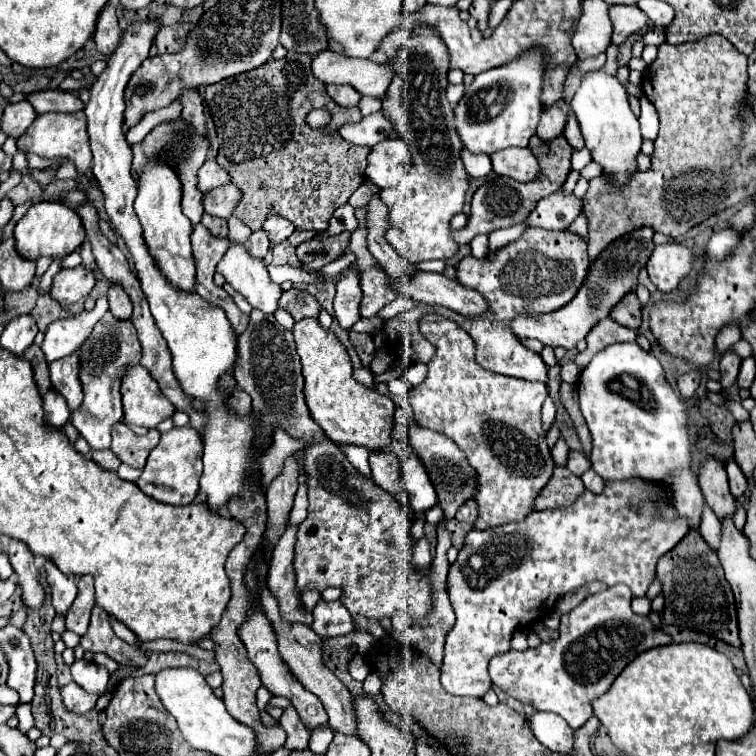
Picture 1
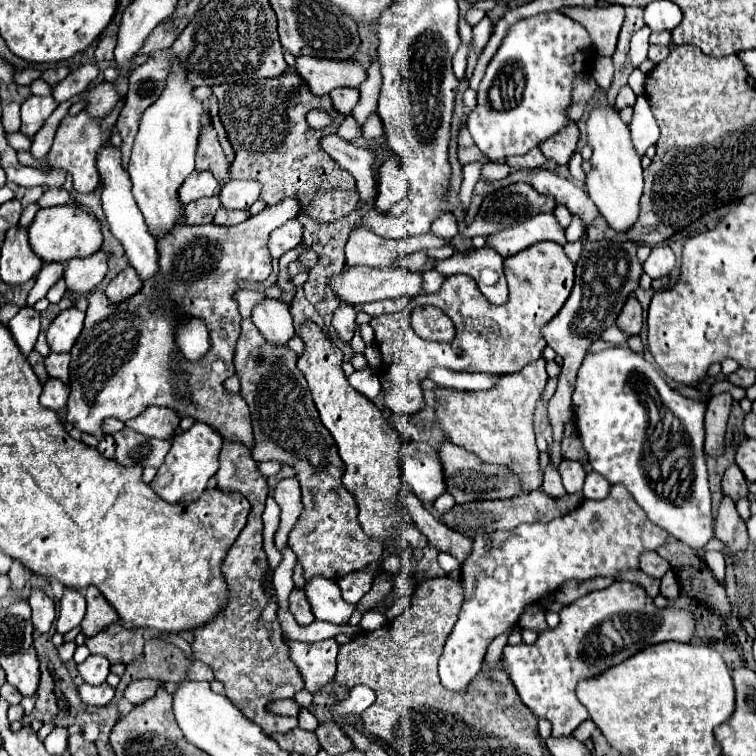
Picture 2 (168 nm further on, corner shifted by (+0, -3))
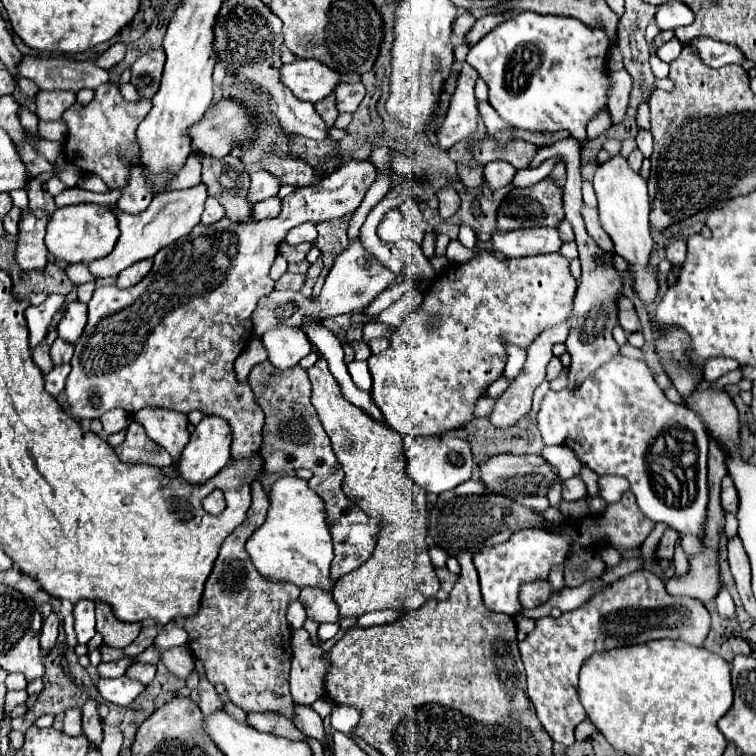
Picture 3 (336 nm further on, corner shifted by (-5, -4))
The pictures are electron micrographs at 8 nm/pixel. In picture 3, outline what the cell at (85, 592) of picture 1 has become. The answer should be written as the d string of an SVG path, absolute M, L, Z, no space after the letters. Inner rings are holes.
M95 603L97 611L97 631L103 635L103 643L109 647L123 649L137 639L141 633L141 623L121 623L105 603Z

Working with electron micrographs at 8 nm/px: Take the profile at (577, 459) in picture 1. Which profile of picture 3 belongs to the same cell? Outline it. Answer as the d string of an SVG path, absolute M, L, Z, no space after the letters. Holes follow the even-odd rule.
M575 477L575 479L563 481L563 501L577 501L583 497L587 497L587 487L583 479Z

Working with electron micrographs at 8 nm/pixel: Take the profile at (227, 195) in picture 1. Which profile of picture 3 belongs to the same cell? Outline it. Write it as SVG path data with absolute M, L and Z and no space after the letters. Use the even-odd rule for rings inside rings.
M255 171L251 173L251 187L249 187L249 201L257 203L257 201L263 201L263 199L269 199L273 195L277 195L281 187L281 181L271 175L269 171Z

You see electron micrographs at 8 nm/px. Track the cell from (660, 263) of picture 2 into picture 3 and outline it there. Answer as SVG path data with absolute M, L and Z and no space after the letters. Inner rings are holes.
M677 239L667 247L667 259L673 263L673 267L681 267L687 257L687 243L685 239Z

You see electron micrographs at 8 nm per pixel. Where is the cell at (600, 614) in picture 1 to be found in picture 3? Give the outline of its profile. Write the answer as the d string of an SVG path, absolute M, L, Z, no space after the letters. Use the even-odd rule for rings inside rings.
M647 569L605 585L585 605L563 613L559 619L551 615L537 619L535 629L519 643L519 651L527 673L527 695L535 705L541 725L555 743L573 745L573 731L587 717L577 699L577 675L583 661L593 653L653 639L681 639L701 647L709 627L711 617L701 601L669 595L663 581Z

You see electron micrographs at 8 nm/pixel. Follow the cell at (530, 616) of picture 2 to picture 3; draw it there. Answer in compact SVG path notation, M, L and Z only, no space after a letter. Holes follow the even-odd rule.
M531 581L531 583L523 583L519 589L519 601L523 605L523 609L533 609L543 605L549 595L551 595L553 587L549 585L549 581Z

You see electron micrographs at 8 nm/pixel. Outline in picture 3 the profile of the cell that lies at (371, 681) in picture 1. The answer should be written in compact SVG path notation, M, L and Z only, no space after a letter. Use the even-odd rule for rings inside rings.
M335 707L331 711L331 727L341 733L351 733L357 725L357 719L359 715L357 711L353 711L353 707Z

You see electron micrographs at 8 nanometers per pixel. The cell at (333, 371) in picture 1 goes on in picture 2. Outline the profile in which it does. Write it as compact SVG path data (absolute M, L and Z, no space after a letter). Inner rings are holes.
M304 320L298 336L304 342L304 352L298 358L298 368L304 372L312 400L320 412L320 420L334 436L338 454L346 464L342 484L356 496L356 502L360 506L358 520L362 522L366 534L372 534L372 538L380 542L384 542L386 536L396 538L396 544L406 548L402 552L402 572L412 574L416 570L416 564L412 560L412 548L396 534L396 526L406 516L406 510L404 506L400 506L398 500L398 490L404 484L398 460L398 452L402 448L400 434L384 418L384 408L380 408L350 386L348 378L342 372L344 354L332 344L328 334L320 326L316 326L312 320Z

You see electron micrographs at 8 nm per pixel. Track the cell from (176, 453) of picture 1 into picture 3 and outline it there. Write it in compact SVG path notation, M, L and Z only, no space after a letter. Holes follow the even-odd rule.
M205 415L177 463L181 477L189 483L205 483L217 475L231 459L231 441L229 423L219 415Z

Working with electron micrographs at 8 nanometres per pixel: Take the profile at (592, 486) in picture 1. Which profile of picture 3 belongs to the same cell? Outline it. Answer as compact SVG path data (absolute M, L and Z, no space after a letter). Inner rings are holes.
M605 475L605 477L599 477L599 487L601 487L601 497L607 503L615 503L629 489L629 481L625 477Z

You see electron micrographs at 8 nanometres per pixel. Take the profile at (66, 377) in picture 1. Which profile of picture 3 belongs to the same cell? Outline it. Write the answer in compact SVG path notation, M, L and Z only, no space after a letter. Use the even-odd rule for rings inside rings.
M55 339L55 343L51 345L51 359L53 363L69 363L73 357L73 345L63 341L63 339Z

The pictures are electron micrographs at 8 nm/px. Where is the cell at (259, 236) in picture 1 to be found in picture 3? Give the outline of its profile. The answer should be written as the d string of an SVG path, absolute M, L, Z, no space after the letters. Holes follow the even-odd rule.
M351 159L347 161L345 165L341 165L339 169L331 171L329 175L325 175L319 183L315 185L309 185L309 187L301 187L297 191L293 191L291 195L287 195L283 199L283 211L279 217L275 219L263 219L263 221L249 221L249 223L233 223L229 221L227 217L221 219L219 223L213 223L213 225L197 225L193 227L191 235L187 235L185 239L179 239L177 243L171 243L171 247L165 247L161 249L157 255L155 255L155 263L153 263L153 269L145 275L145 279L141 279L141 283L129 287L129 289L119 289L117 285L111 285L111 287L97 287L91 301L89 301L89 321L85 325L85 331L83 335L79 337L79 341L75 343L75 355L71 359L71 373L69 373L69 379L67 379L67 385L65 385L65 393L67 393L67 401L73 405L73 411L71 415L81 421L81 419L95 419L95 417L101 417L105 411L113 409L113 407L121 407L129 413L137 413L139 409L145 409L145 407L155 407L155 409L171 409L171 411L179 411L179 413L189 413L193 409L199 409L203 411L205 415L221 415L223 419L229 421L231 429L233 429L233 445L231 445L231 455L233 459L251 459L253 453L259 451L261 447L261 429L263 429L263 421L265 421L265 415L261 411L261 407L257 405L255 397L253 397L253 391L251 387L245 383L245 381L239 381L235 377L235 369L233 369L233 363L235 359L239 357L239 353L245 349L246 341L252 337L253 325L251 322L251 315L257 307L257 301L265 295L269 295L273 291L273 281L269 279L269 269L275 261L275 245L279 243L279 239L283 239L293 227L305 223L305 221L311 221L311 223L319 223L319 221L327 221L329 217L345 217L345 215L351 215L363 201L363 195L367 193L367 189L371 187L373 179L377 177L375 173L375 167L371 161L367 159Z

